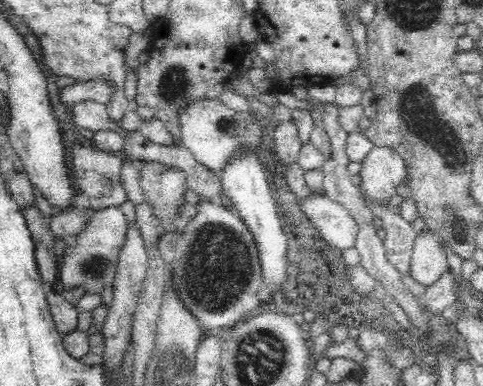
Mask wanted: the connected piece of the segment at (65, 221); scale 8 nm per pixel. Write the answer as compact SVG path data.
M72 204L66 210L58 210L56 207L51 208L51 216L49 225L52 234L57 239L69 241L74 244L74 240L69 239L70 236L78 234L84 226L93 210L92 206L82 206Z

